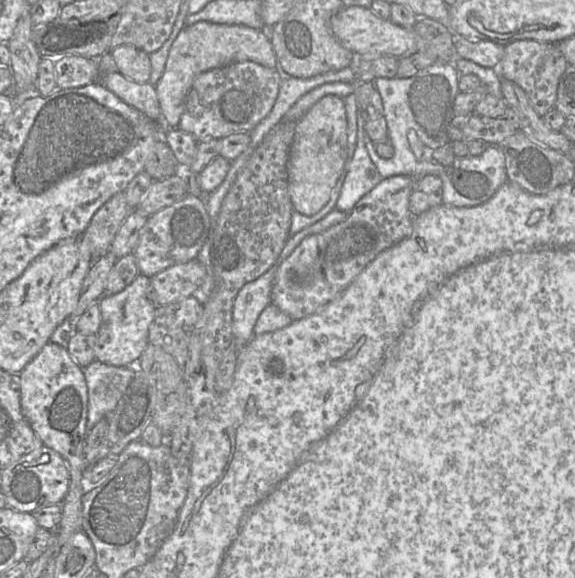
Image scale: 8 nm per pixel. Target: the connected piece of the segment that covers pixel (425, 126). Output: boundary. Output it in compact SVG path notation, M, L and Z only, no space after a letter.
M457 58L454 64L443 63L426 67L407 78L378 77L373 84L383 101L383 116L387 122L394 155L391 158L381 157L377 153L375 142L365 131L364 143L382 178L395 175L419 178L433 174L443 182L444 204L471 207L488 201L507 181L507 173L504 153L497 145L489 144L478 156L468 154L459 157L453 152L448 127L454 117L453 105L460 91L458 80L462 74L475 74L487 92L503 97L498 67L484 67L464 58Z

